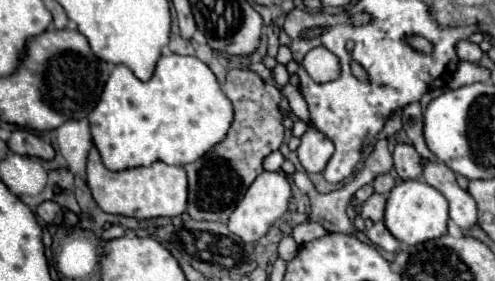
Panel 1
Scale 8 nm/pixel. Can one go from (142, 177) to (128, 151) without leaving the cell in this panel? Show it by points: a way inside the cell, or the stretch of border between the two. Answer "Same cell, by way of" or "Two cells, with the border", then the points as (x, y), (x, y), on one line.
Two cells, with the border (93, 147), (98, 149), (104, 166), (114, 172), (140, 166), (151, 166), (157, 161), (185, 167)

